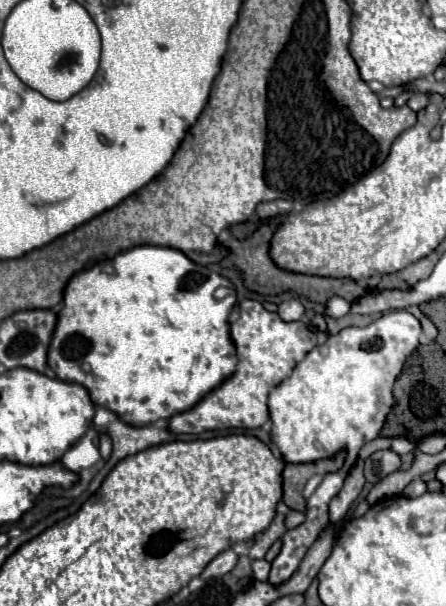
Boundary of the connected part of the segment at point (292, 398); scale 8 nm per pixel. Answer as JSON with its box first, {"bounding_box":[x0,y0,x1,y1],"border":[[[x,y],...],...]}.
{"bounding_box":[269,309,421,585],"border":[[[405,309],[383,313],[365,327],[347,327],[311,349],[293,373],[269,395],[269,413],[273,421],[271,437],[287,463],[311,463],[347,449],[345,465],[335,473],[327,473],[315,493],[307,499],[305,523],[283,535],[283,549],[273,561],[269,575],[273,585],[283,583],[293,575],[307,549],[329,523],[329,501],[343,487],[345,477],[357,461],[359,449],[379,435],[385,417],[395,403],[391,395],[393,383],[409,353],[417,349],[421,333],[419,319]]]}

